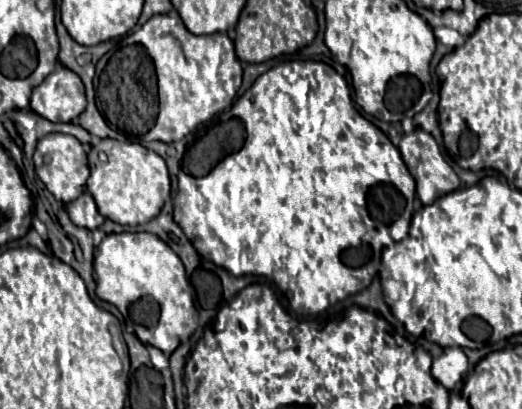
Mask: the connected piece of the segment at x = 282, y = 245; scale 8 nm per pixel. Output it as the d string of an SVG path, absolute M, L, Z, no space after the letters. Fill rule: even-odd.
M292 60L280 63L270 68L268 72L264 72L262 76L258 76L258 80L252 84L252 88L246 90L232 104L232 114L236 118L240 118L246 126L244 148L236 154L228 154L224 160L220 160L220 164L210 174L206 174L202 178L194 178L190 174L184 174L183 171L180 171L178 175L177 194L176 200L174 200L174 222L190 238L190 242L194 244L198 254L202 254L202 258L206 258L206 260L212 260L216 266L222 266L224 270L228 270L234 276L254 274L254 276L266 276L266 278L274 280L276 286L282 290L282 294L288 298L290 308L300 316L320 314L328 306L332 306L332 304L336 304L336 302L340 302L352 294L358 294L360 290L370 286L370 282L376 276L382 260L380 258L368 258L368 244L370 242L368 242L366 226L362 222L362 214L358 210L358 204L362 202L360 198L364 198L366 212L370 214L370 218L376 226L408 226L408 222L412 218L412 202L410 202L408 187L415 187L415 181L408 172L398 148L388 140L388 136L354 108L346 80L332 66L328 66L324 62ZM354 128L362 128L362 136L354 134Z

